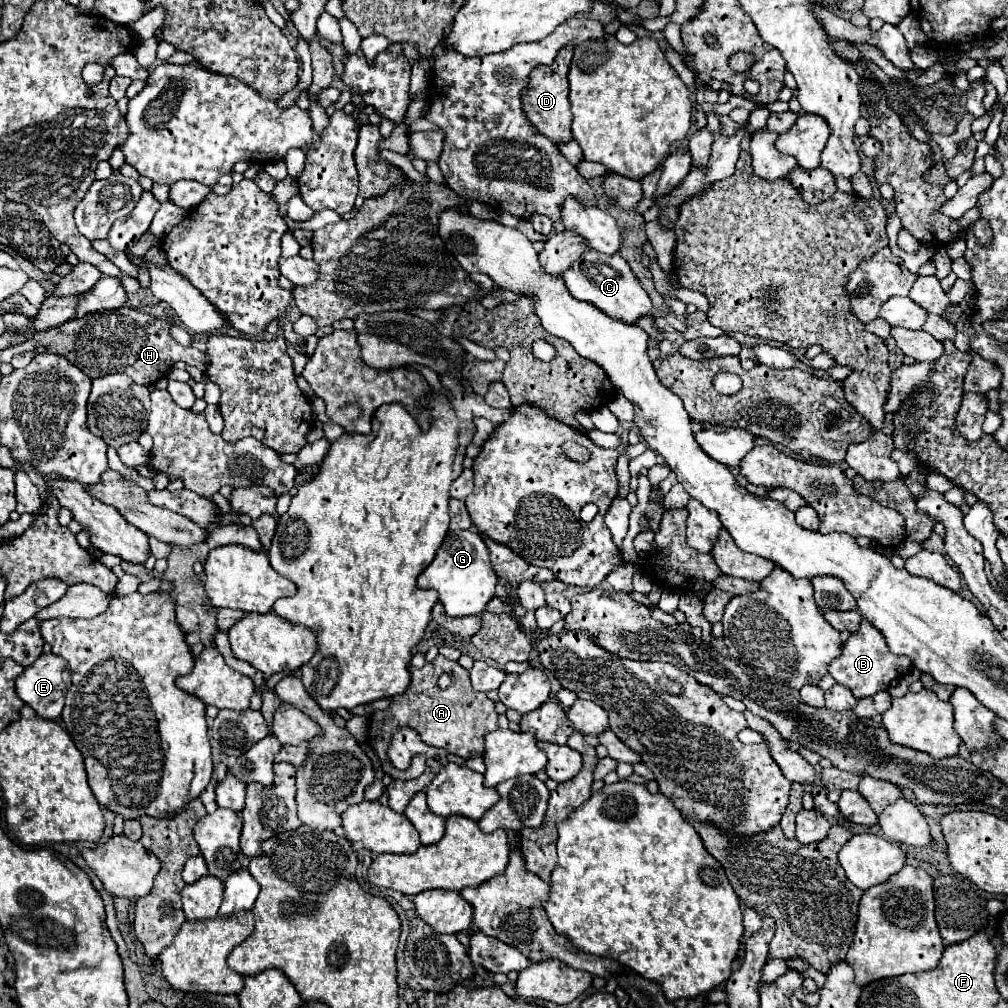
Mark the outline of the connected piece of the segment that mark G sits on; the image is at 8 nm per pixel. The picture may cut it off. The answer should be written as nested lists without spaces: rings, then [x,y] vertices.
[[[466,529],[466,531],[456,531],[456,533],[450,531],[446,535],[434,561],[420,573],[418,587],[436,589],[438,599],[450,617],[468,617],[468,615],[482,613],[482,609],[494,597],[496,581],[498,577],[490,565],[488,547],[484,545],[482,537],[476,531]]]

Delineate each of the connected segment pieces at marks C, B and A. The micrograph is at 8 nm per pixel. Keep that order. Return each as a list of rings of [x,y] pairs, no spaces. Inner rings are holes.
[[[590,249],[590,251],[582,253],[582,257],[578,257],[578,261],[574,261],[566,273],[562,273],[562,279],[566,283],[566,289],[570,293],[574,293],[576,299],[596,305],[608,317],[614,317],[618,321],[636,325],[636,321],[640,317],[652,315],[652,301],[650,301],[648,293],[640,287],[638,279],[634,277],[634,273],[628,267],[628,263],[618,253],[604,255],[604,253]]]
[[[862,619],[858,631],[854,631],[850,639],[842,645],[840,657],[836,657],[830,663],[828,673],[836,679],[836,683],[848,687],[856,699],[864,699],[864,697],[872,697],[878,691],[888,689],[892,681],[900,679],[910,669],[912,669],[912,661],[908,657],[890,653],[882,633],[874,625],[870,625],[866,619]]]
[[[442,655],[436,657],[434,663],[426,663],[422,669],[410,667],[412,681],[408,689],[402,695],[392,697],[392,705],[386,711],[376,711],[370,717],[370,737],[368,743],[374,747],[376,755],[380,761],[390,761],[388,759],[388,747],[394,737],[394,731],[402,727],[414,729],[424,743],[432,747],[442,747],[448,753],[460,755],[462,759],[484,755],[484,737],[486,733],[492,733],[498,729],[498,711],[494,703],[486,697],[486,693],[476,693],[470,685],[470,673],[460,667],[458,661],[450,661]],[[450,671],[454,673],[456,681],[440,689],[438,687],[438,677]]]

